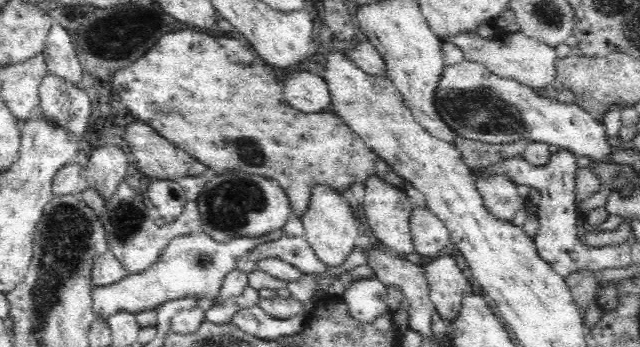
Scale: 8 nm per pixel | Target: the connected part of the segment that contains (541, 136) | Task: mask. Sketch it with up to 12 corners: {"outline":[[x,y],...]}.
{"outline":[[465,59],[435,105],[461,137],[615,164],[605,126]]}

